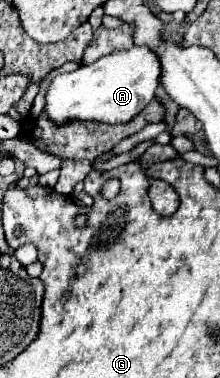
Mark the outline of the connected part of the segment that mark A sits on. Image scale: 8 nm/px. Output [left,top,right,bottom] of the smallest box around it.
[44,47,160,127]

